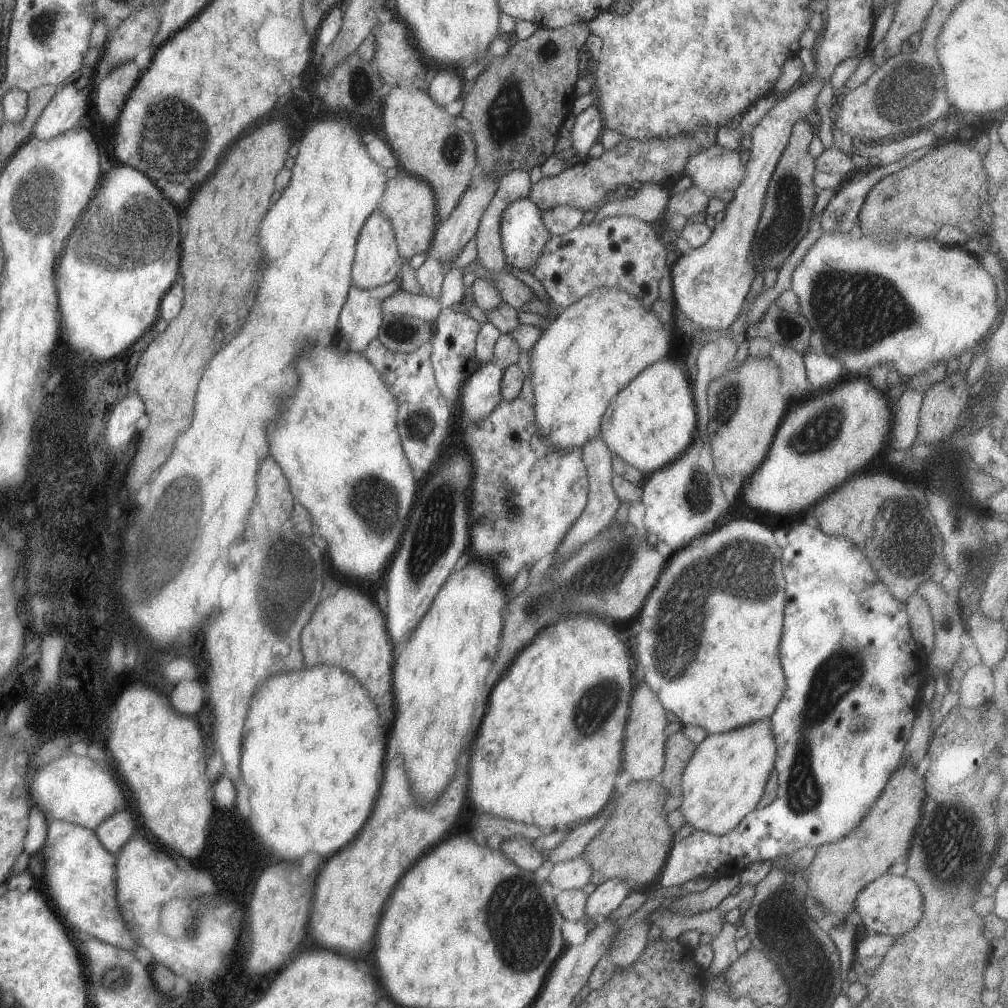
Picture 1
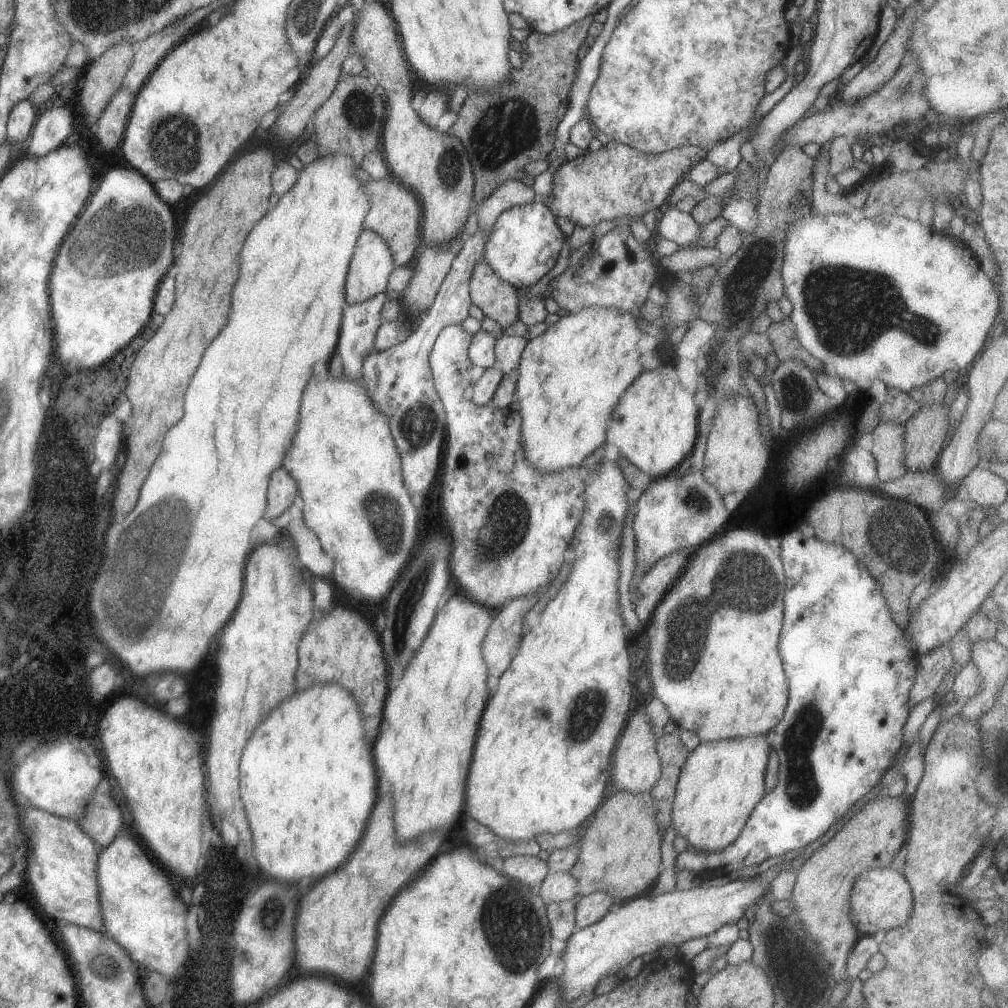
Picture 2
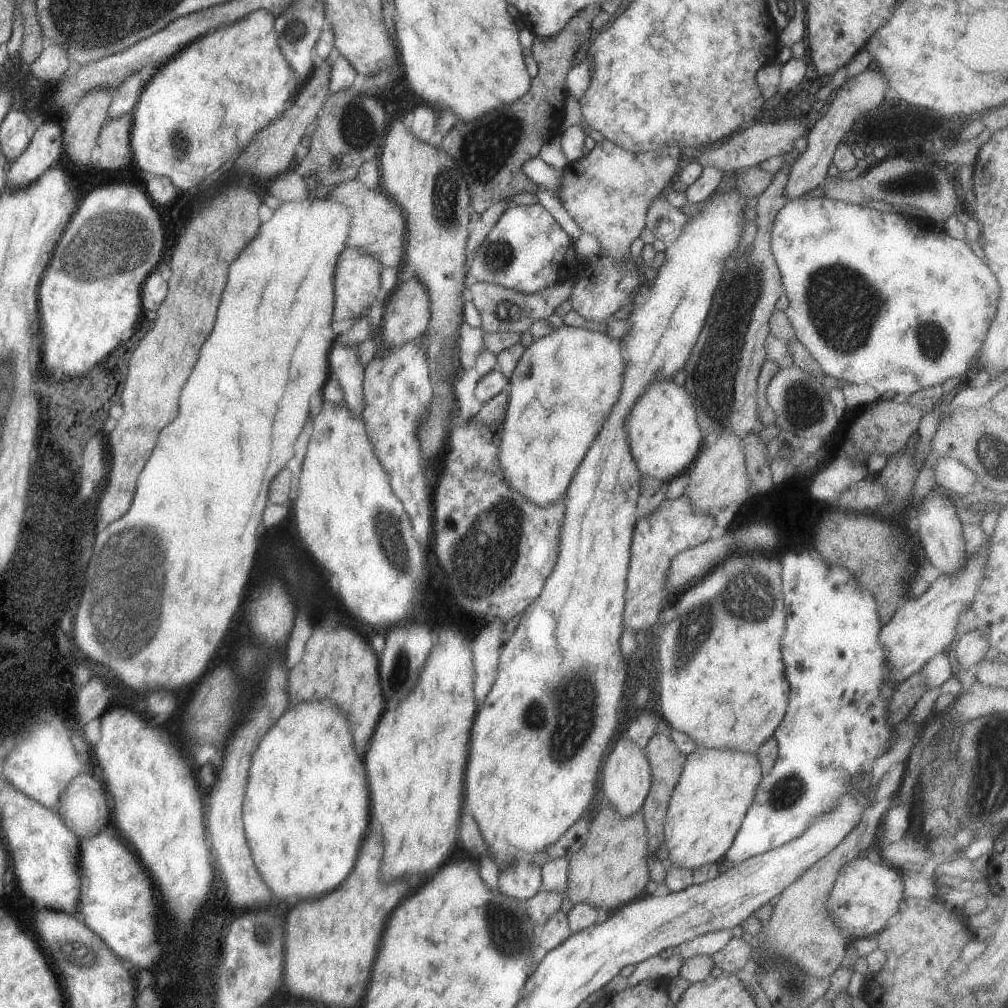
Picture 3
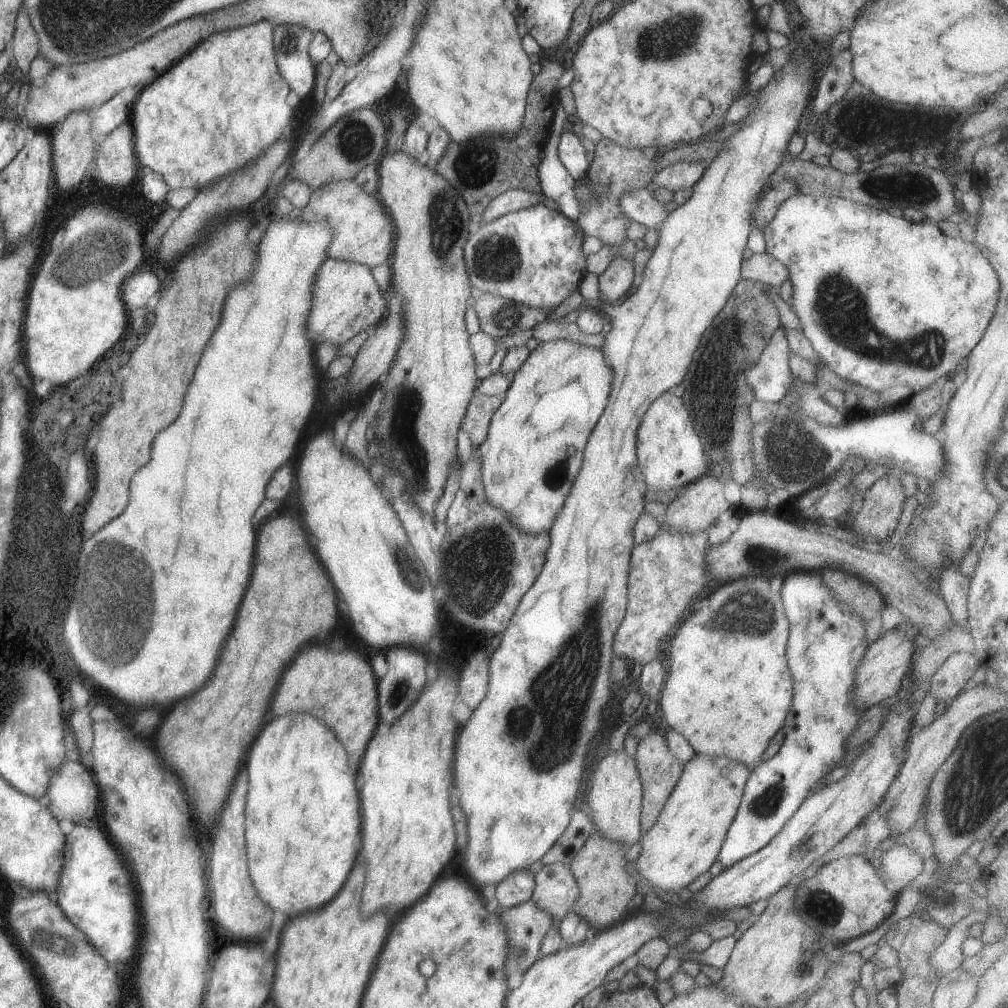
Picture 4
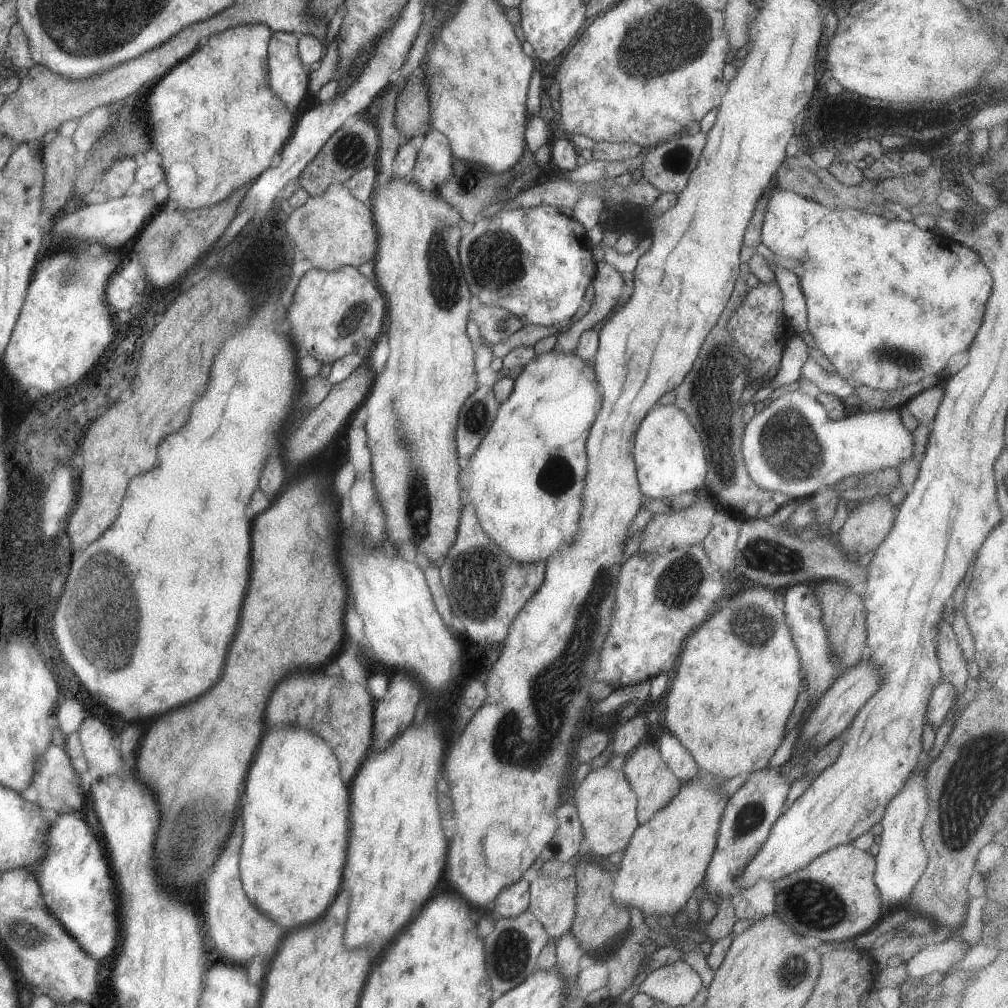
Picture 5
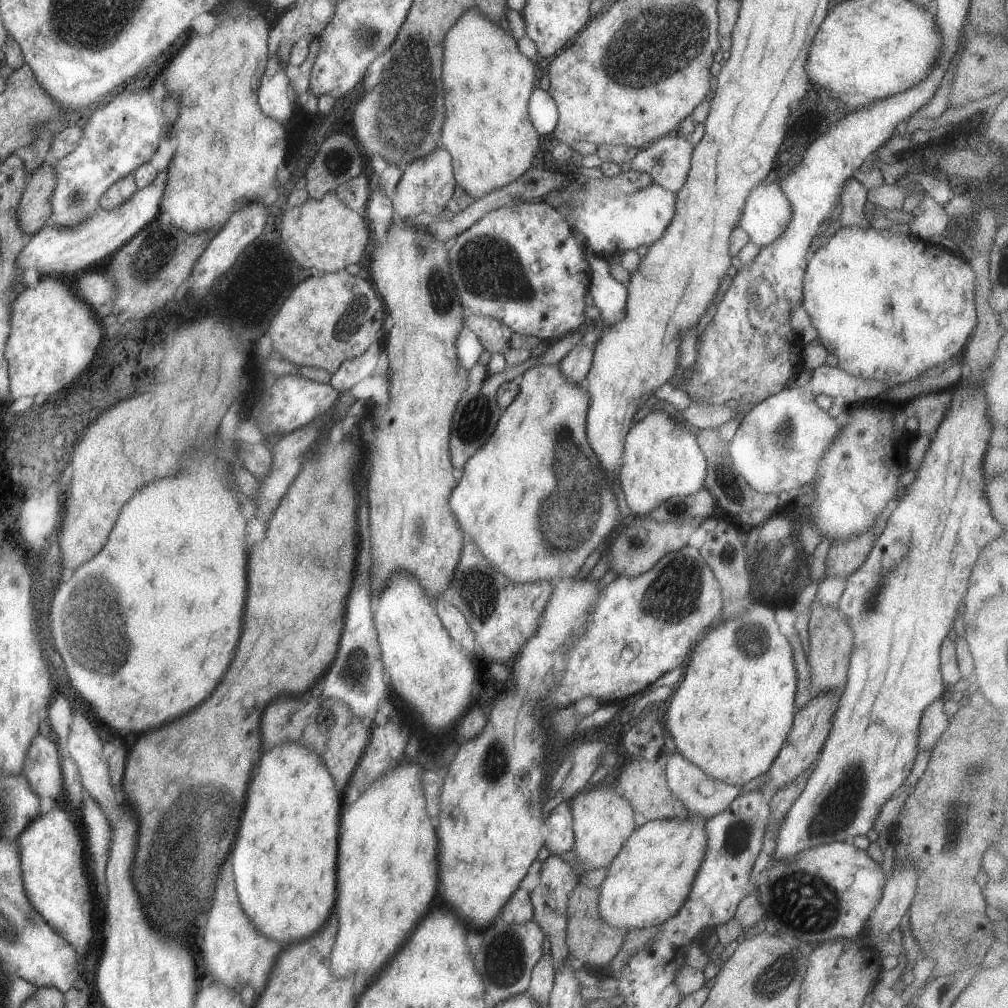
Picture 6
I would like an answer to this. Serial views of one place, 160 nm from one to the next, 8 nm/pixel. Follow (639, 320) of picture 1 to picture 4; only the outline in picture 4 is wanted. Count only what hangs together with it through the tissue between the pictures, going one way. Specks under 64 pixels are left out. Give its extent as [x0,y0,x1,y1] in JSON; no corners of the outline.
[481,340,613,533]

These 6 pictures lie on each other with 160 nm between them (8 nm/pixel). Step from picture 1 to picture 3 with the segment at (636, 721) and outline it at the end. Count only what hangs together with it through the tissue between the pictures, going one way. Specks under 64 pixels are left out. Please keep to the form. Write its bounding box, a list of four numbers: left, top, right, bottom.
[600,734,651,817]

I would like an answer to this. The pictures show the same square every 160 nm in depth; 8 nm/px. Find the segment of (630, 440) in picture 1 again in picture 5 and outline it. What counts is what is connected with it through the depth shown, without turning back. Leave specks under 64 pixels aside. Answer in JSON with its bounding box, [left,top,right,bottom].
[633,404,708,499]

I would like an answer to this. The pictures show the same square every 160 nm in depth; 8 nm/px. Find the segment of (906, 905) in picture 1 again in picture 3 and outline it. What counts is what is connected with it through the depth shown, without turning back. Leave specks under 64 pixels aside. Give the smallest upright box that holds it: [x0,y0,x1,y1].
[827,856,904,939]

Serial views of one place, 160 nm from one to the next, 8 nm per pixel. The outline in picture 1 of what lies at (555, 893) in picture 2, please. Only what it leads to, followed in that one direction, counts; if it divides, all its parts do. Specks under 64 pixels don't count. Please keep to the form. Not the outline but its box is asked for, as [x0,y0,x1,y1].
[548,854,593,891]

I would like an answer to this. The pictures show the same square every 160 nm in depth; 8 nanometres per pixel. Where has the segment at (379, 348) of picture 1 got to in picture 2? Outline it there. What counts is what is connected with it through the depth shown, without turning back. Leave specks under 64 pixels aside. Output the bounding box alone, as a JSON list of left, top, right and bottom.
[362,228,486,514]

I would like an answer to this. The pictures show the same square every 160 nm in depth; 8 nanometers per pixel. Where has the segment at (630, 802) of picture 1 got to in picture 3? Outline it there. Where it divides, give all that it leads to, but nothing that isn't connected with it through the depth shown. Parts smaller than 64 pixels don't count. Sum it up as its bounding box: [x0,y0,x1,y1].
[565,805,651,911]

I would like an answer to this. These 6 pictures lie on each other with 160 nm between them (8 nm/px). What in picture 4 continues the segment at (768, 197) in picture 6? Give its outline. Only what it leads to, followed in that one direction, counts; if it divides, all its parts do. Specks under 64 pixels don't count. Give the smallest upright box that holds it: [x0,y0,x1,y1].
[762,193,1001,392]

